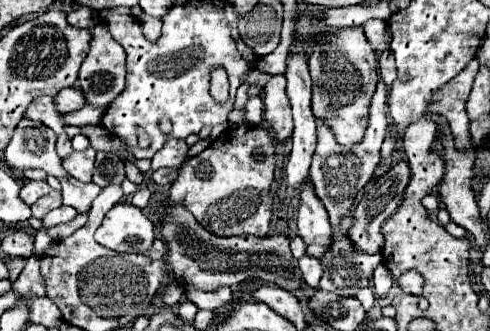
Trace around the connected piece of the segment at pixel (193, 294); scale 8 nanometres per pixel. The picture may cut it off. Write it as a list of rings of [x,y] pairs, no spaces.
[[[186,287],[186,301],[192,301],[198,309],[216,311],[232,301],[232,291],[228,287],[218,287],[214,291],[202,291],[194,287]]]

